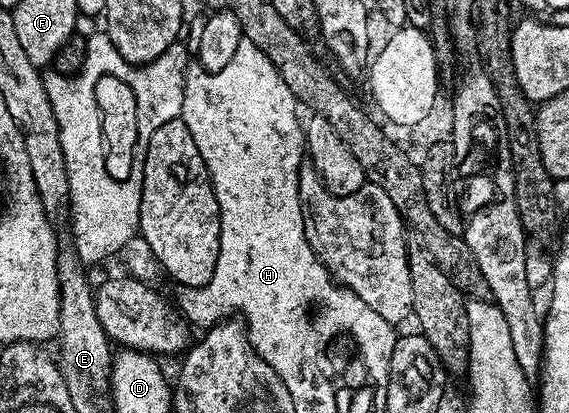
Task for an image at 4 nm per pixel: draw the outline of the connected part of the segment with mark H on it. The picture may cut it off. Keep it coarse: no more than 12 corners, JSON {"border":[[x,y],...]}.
{"border":[[241,39],[184,73],[182,120],[220,208],[210,283],[279,377],[308,373],[296,305],[333,278],[300,210],[296,96]]}

